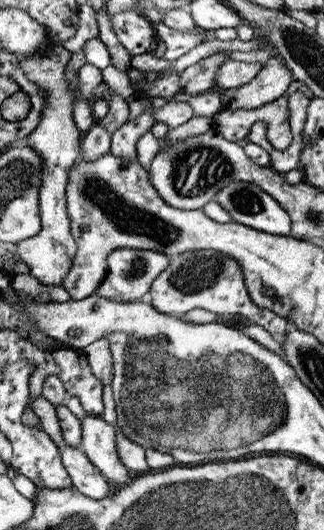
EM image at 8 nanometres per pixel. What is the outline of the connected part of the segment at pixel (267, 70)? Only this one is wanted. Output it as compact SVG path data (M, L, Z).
M273 56L273 58L269 58L265 62L265 65L259 70L258 74L247 84L220 91L221 109L217 112L221 112L223 108L231 111L254 110L285 96L285 90L293 81L293 78L290 72L286 70L284 64L285 62L280 57Z

